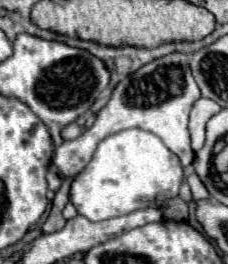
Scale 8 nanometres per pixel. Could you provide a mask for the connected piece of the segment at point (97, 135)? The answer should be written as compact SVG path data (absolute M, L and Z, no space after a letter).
M169 54L165 58L145 64L135 74L121 80L113 88L109 102L95 116L95 124L87 128L79 138L65 140L61 146L55 148L53 164L63 172L63 176L65 178L77 176L85 168L85 164L89 164L97 144L103 138L117 134L121 130L127 130L127 128L141 128L141 130L157 134L165 142L165 146L179 156L181 164L189 166L193 162L193 150L191 150L187 120L189 120L191 106L201 94L191 76L187 60L189 56L185 54Z

